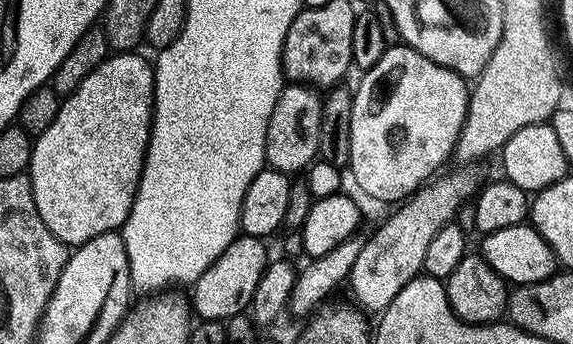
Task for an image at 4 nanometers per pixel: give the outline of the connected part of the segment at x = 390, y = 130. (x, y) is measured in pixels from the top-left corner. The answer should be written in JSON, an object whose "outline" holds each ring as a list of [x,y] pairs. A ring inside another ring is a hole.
{"outline":[[[405,44],[387,46],[375,66],[361,77],[362,83],[353,91],[352,152],[348,170],[354,173],[355,184],[368,197],[398,204],[421,190],[443,169],[441,166],[446,161],[451,161],[470,103],[468,82],[455,70],[428,60]]]}

